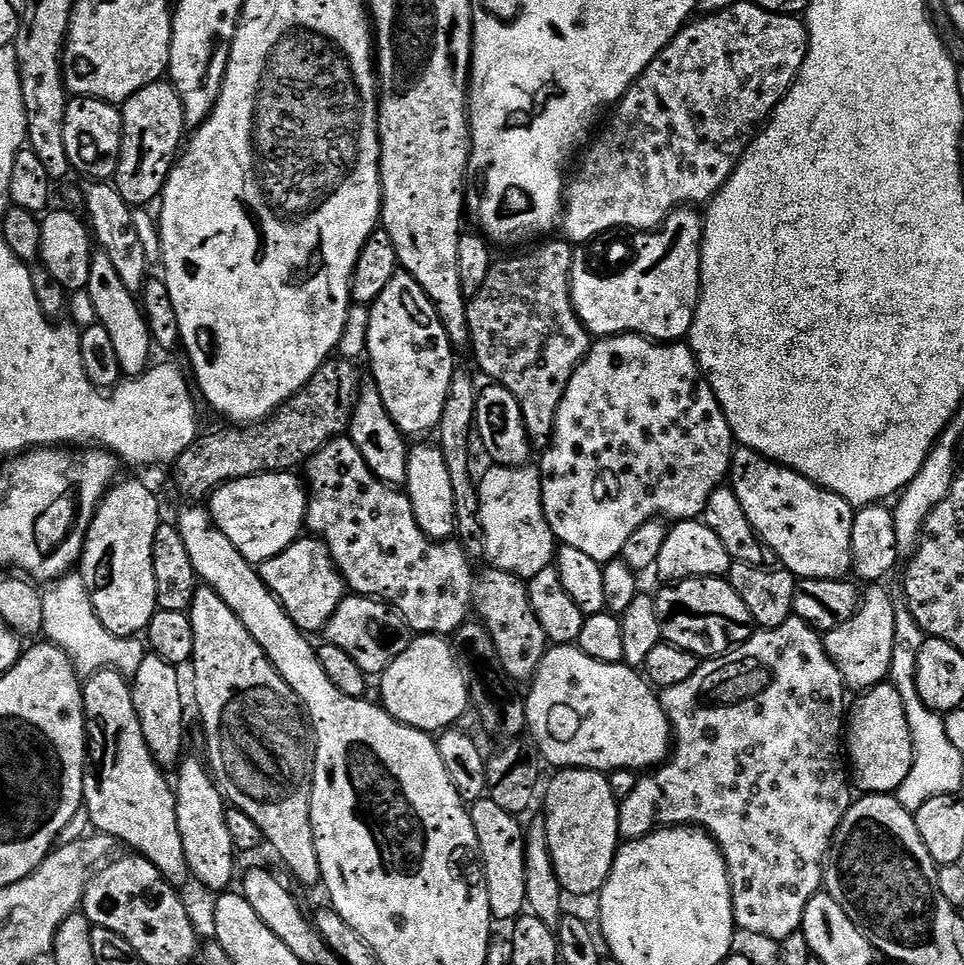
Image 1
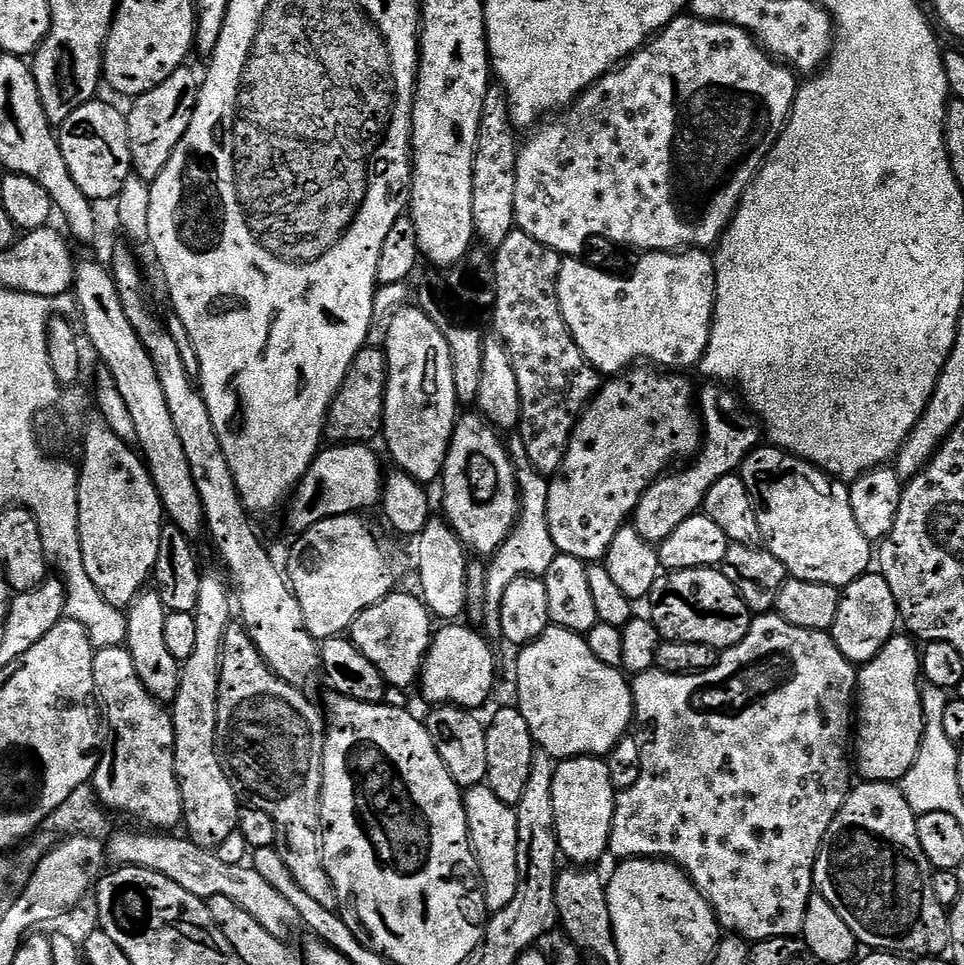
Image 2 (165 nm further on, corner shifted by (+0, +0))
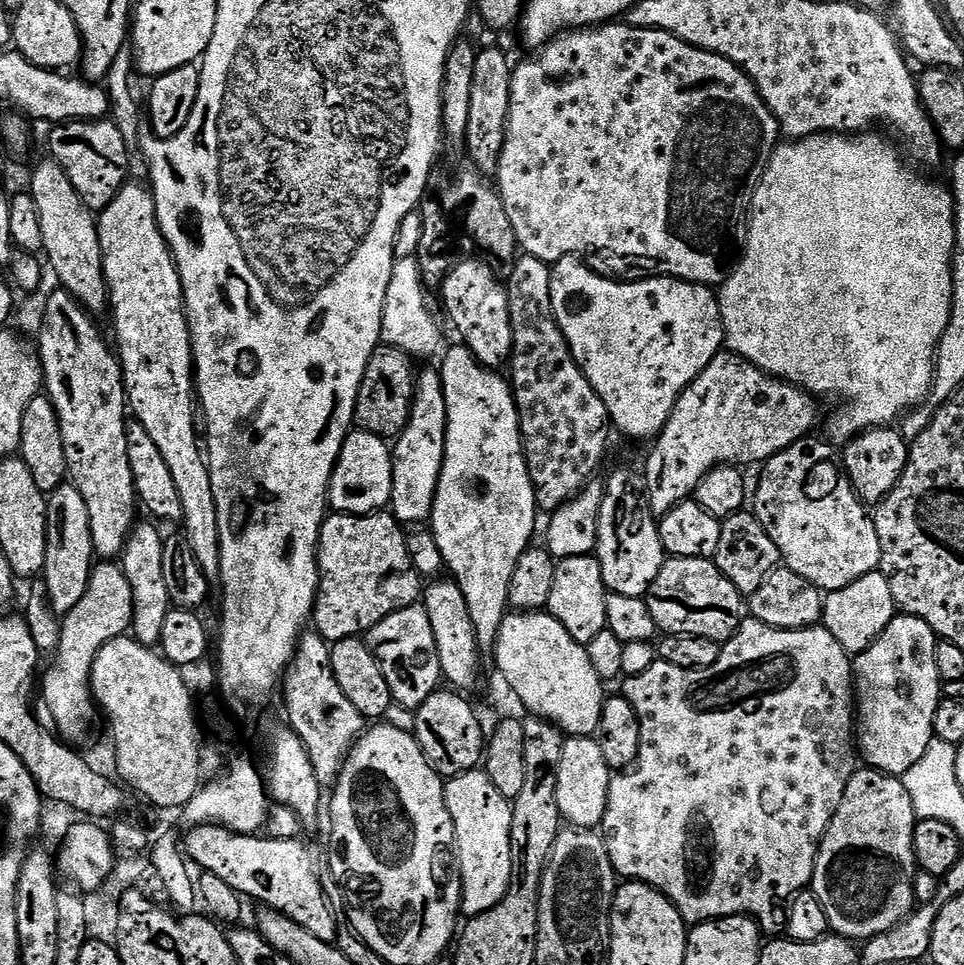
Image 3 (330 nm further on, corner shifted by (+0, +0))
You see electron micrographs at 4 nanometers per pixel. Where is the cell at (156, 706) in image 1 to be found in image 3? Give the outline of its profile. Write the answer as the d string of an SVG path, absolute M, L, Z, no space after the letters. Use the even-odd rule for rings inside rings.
M137 523L122 553L122 567L134 594L134 614L132 615L131 635L140 644L156 648L162 638L162 626L166 623L174 605L170 590L166 590L166 566L164 565L165 537L155 528L155 523Z

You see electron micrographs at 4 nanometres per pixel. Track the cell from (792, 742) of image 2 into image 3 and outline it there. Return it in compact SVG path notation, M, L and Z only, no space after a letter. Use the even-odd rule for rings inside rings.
M748 618L740 627L740 631L721 647L720 657L714 666L710 666L706 670L682 670L678 666L670 666L665 660L657 659L656 663L650 666L650 670L642 670L642 674L627 677L623 684L622 695L634 706L634 710L638 710L638 718L642 726L642 746L640 747L640 759L635 767L613 775L608 795L608 809L602 825L602 835L610 850L610 862L616 867L617 873L629 881L649 884L650 887L658 889L678 909L685 921L692 926L704 924L707 920L720 920L724 916L751 916L758 921L765 933L772 932L775 928L787 929L788 916L792 913L791 903L811 885L812 875L816 869L816 855L820 852L820 841L824 839L826 830L846 794L848 783L852 781L853 774L858 770L858 740L854 735L854 664L849 653L844 651L844 647L823 626L795 630L771 628L760 620Z

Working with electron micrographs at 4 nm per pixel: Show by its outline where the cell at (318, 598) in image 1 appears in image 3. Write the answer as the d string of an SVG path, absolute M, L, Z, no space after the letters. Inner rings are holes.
M387 511L371 516L332 514L325 519L320 531L320 590L316 596L314 628L325 640L335 642L351 636L360 638L372 631L382 618L417 603L422 596L422 577L412 564L408 549L409 537L399 520Z

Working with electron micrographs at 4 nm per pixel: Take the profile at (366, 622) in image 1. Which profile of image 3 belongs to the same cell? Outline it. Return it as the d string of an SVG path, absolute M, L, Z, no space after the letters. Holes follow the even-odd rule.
M414 603L409 608L382 618L382 622L378 622L367 633L366 640L376 653L376 659L380 661L385 673L391 674L388 676L388 685L392 690L393 701L399 707L401 704L404 708L418 710L426 702L426 698L430 698L441 687L438 642L434 636L430 614L423 603Z

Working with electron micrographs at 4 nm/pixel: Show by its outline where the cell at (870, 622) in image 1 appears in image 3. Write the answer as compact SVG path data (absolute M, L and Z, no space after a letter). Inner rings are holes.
M877 570L858 578L858 582L850 582L850 586L842 586L842 590L824 596L822 626L844 647L845 652L859 654L879 638L897 612L894 594L890 594L890 582L886 582Z

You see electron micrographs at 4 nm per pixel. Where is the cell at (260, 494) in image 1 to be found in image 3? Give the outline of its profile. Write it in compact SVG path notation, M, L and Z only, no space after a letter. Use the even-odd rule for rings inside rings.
M363 430L349 432L342 446L340 461L332 475L329 492L330 504L337 513L350 516L371 516L373 512L387 509L392 503L394 486L394 452L389 441Z

